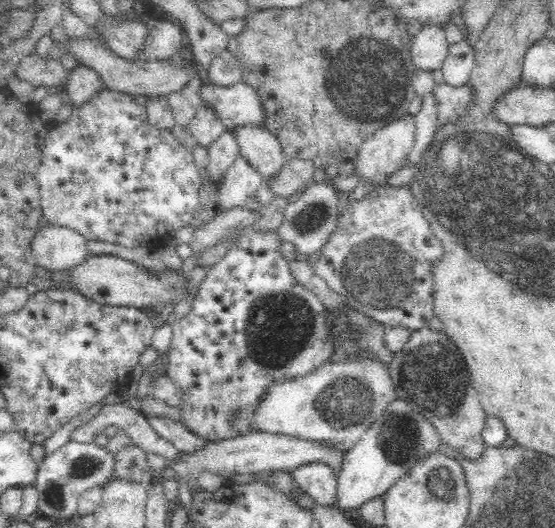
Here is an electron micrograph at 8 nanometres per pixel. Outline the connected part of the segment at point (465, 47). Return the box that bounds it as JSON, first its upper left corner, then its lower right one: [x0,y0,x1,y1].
[440,41,475,87]

